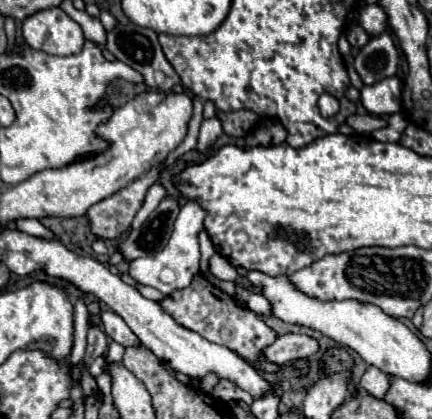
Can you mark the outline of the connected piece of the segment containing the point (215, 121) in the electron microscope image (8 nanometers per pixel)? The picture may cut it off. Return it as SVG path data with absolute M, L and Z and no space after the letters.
M214 116L210 120L204 120L202 126L200 126L200 136L198 136L196 148L198 150L206 150L220 134L222 134L222 122L220 122L218 116Z

